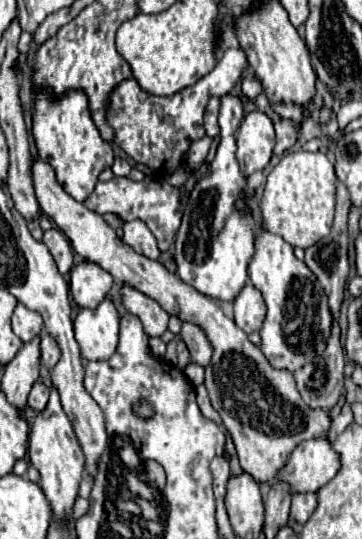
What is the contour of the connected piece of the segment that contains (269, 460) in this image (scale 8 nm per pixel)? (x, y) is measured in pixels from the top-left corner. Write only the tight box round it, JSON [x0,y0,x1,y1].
[31,158,333,482]

